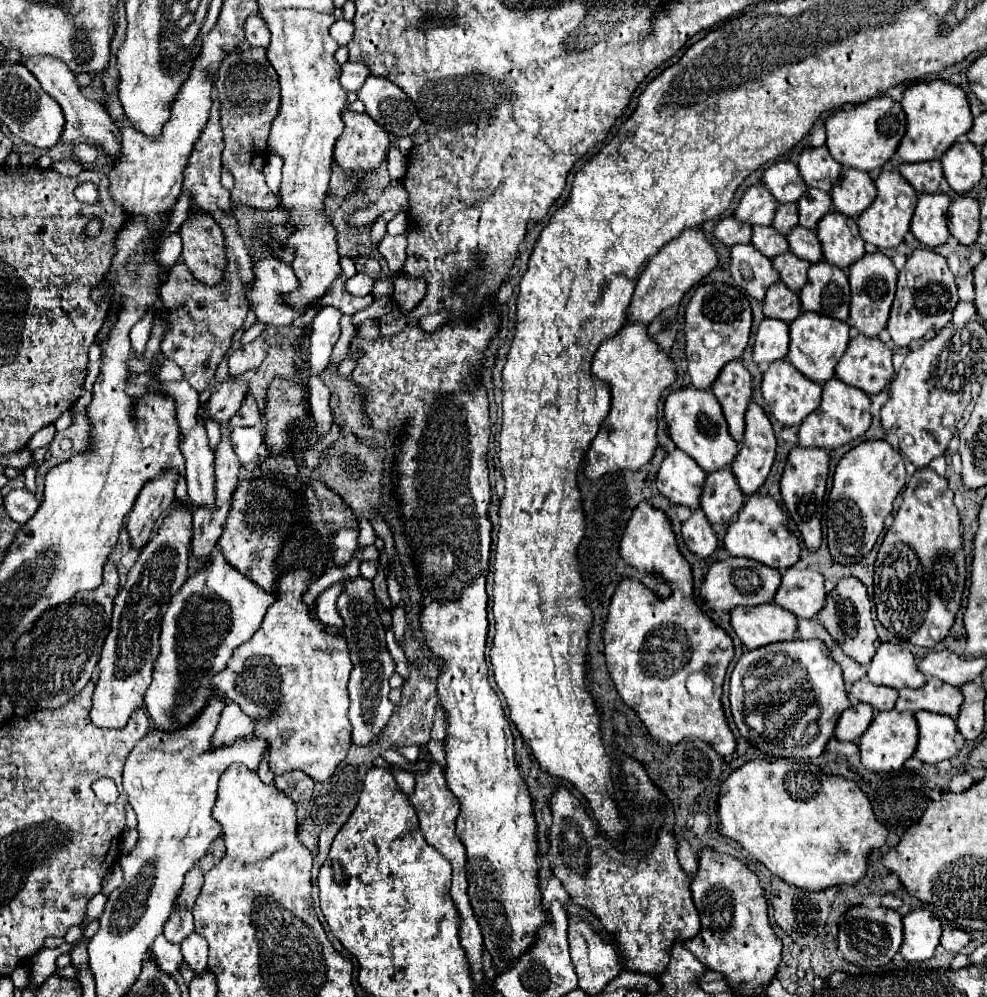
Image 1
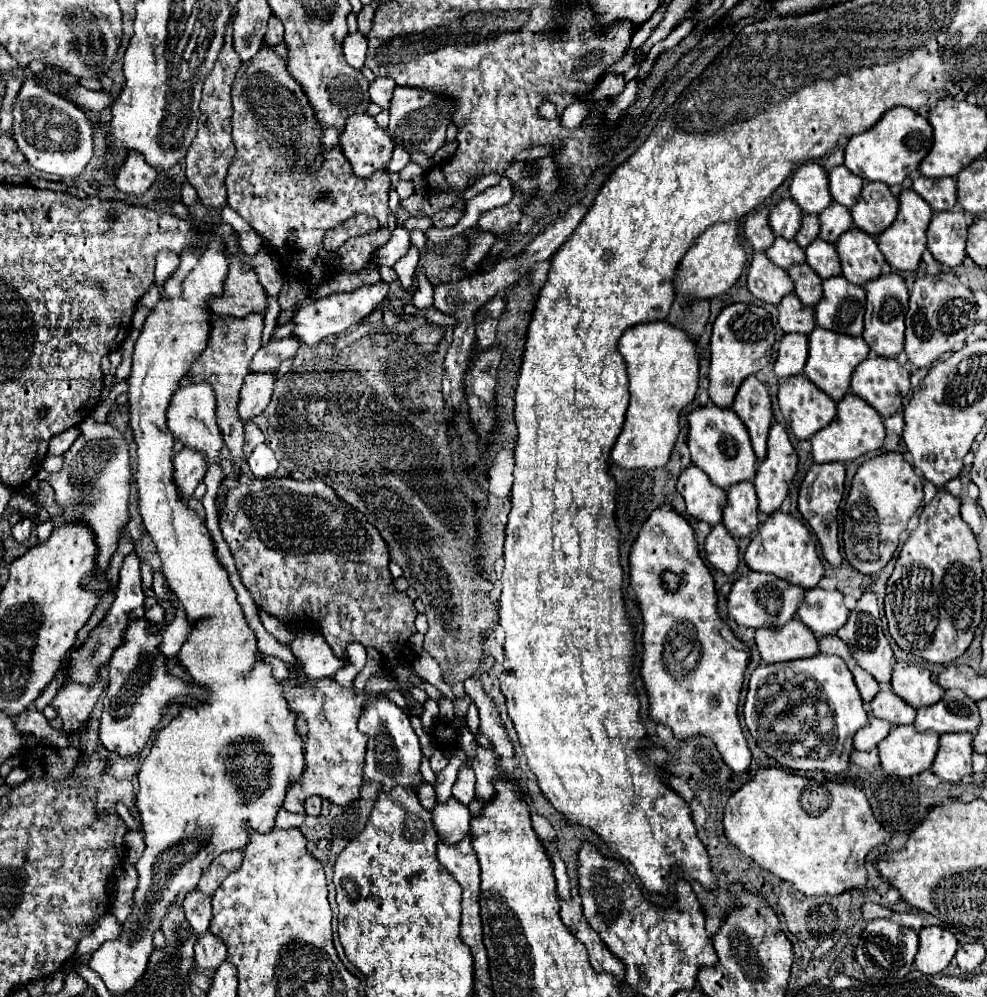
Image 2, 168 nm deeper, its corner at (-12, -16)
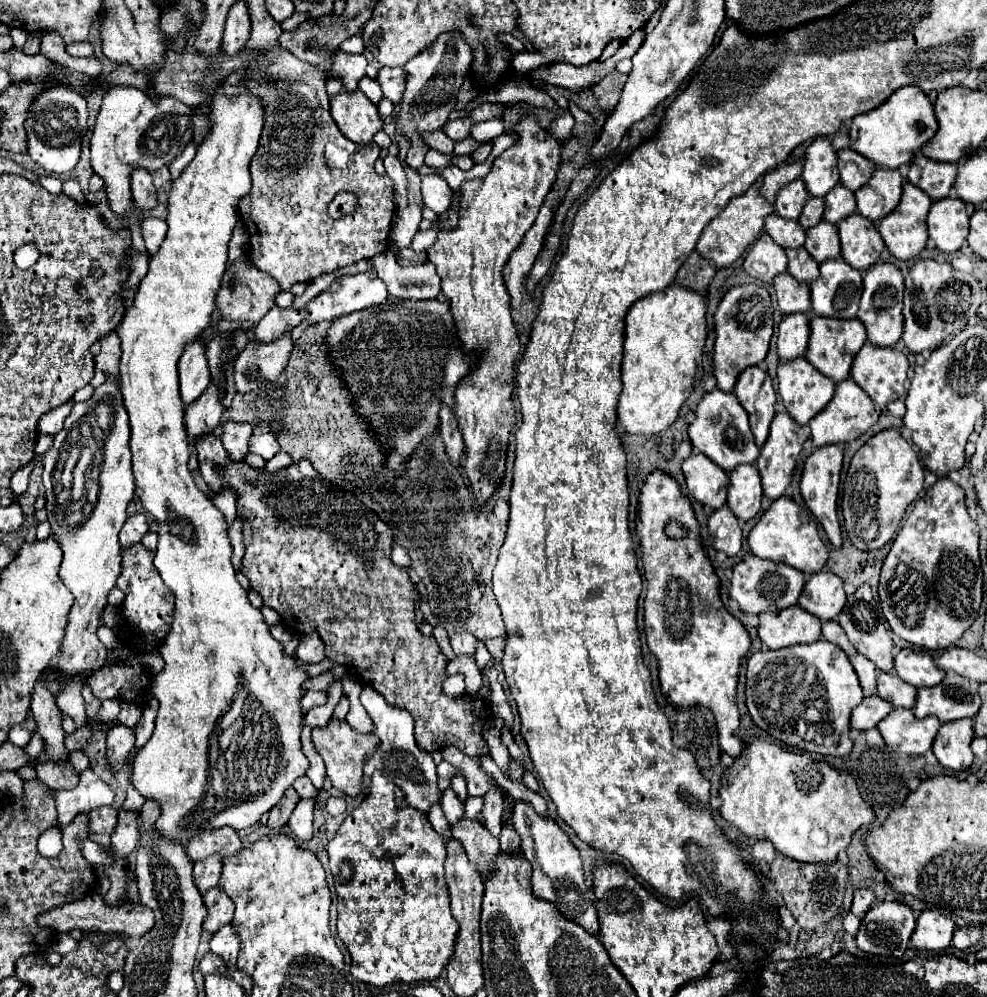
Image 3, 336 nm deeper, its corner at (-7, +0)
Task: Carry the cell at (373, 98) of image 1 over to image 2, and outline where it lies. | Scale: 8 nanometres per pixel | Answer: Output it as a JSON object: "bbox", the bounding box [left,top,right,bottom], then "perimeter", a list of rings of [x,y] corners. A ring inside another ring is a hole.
{"bbox":[386,86,452,156],"perimeter":[[[398,86],[390,100],[390,126],[386,132],[394,144],[404,146],[408,152],[422,150],[432,156],[444,144],[444,134],[450,124],[450,114],[452,114],[452,104],[448,100],[442,100],[440,96],[426,90]]]}

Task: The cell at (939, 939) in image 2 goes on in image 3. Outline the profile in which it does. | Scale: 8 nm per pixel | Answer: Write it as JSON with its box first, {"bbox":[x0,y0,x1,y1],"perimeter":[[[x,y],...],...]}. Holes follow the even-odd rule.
{"bbox":[911,910,955,952],"perimeter":[[[925,910],[917,918],[915,932],[911,936],[911,944],[917,950],[927,952],[941,952],[949,948],[951,938],[955,932],[955,922],[937,910]]]}

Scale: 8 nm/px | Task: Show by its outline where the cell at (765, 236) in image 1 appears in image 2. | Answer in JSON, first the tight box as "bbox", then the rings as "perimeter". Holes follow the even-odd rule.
{"bbox":[766,238,806,270],"perimeter":[[[776,238],[774,244],[766,250],[766,256],[782,270],[788,270],[790,266],[802,264],[806,260],[804,250],[798,244],[794,244],[794,240],[784,240],[784,238]]]}

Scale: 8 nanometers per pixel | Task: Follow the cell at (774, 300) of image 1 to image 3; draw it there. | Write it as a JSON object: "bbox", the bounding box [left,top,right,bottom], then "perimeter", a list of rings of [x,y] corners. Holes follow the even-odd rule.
{"bbox":[773,272,811,314],"perimeter":[[[783,272],[773,278],[773,288],[775,288],[775,296],[783,314],[811,312],[809,284],[797,282],[789,272]]]}

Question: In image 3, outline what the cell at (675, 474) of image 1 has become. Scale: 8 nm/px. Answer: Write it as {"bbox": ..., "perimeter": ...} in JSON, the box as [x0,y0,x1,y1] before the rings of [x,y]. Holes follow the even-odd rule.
{"bbox":[683,452,727,508],"perimeter":[[[693,452],[683,462],[689,494],[711,508],[721,508],[727,500],[727,472],[701,452]]]}

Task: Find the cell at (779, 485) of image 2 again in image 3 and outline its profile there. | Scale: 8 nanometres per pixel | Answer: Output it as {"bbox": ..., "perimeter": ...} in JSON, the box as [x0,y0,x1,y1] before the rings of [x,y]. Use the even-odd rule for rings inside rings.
{"bbox":[757,412,807,500],"perimeter":[[[777,412],[773,422],[771,422],[771,432],[769,432],[769,438],[765,442],[765,446],[761,448],[761,456],[757,460],[757,468],[759,468],[759,474],[761,474],[761,480],[763,480],[763,492],[765,496],[769,496],[771,500],[777,500],[785,494],[785,488],[789,486],[791,482],[791,476],[793,476],[793,470],[795,470],[795,464],[797,464],[797,458],[799,458],[799,452],[803,450],[803,442],[807,440],[807,434],[801,426],[797,426],[791,416],[787,412]]]}

